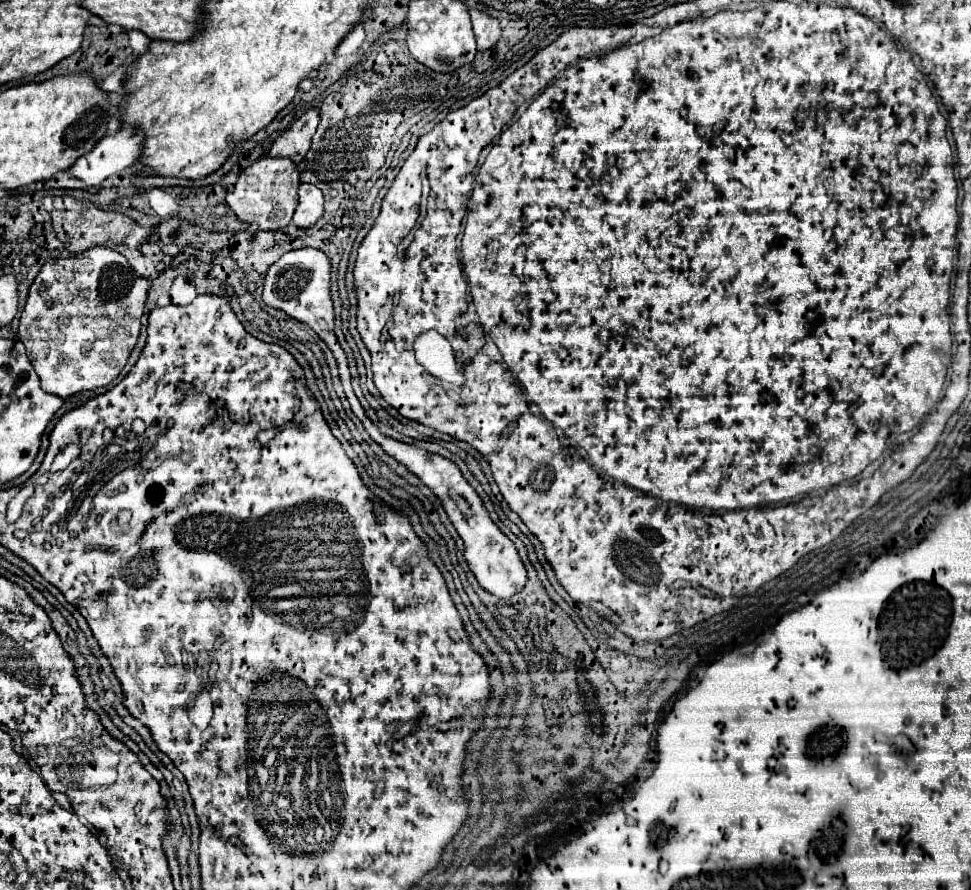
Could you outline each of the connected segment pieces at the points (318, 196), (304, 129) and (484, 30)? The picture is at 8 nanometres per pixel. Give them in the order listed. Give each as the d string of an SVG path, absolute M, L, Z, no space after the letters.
M300 184L298 188L298 206L294 212L292 222L300 228L312 226L324 212L324 198L322 192L314 184Z
M310 108L284 134L280 134L274 140L268 154L272 154L272 156L288 156L296 164L302 162L302 158L310 150L310 140L314 136L316 128L318 128L318 122L320 122L318 108Z
M470 10L472 14L472 26L474 26L474 34L476 34L476 42L478 42L478 50L488 50L492 48L498 38L500 38L500 22L492 16L488 16L486 12L480 10Z

